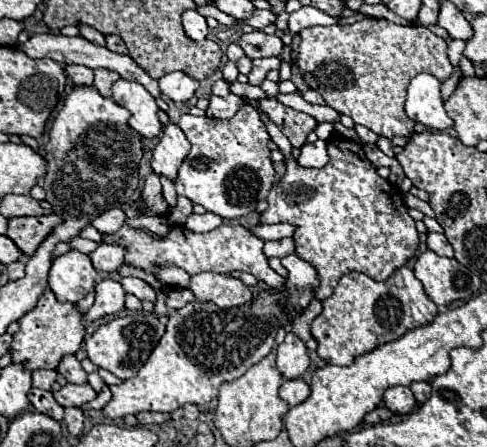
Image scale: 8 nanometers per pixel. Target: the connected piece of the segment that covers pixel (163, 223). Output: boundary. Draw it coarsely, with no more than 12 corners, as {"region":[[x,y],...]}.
{"region":[[165,216],[127,218],[131,228],[149,228],[159,236],[169,234]]}

